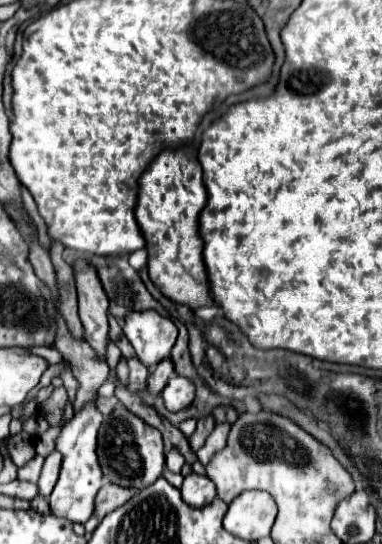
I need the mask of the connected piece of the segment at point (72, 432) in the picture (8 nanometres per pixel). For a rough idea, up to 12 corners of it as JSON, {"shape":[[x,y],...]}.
{"shape":[[86,401],[56,439],[56,517],[84,524],[100,487],[102,413]]}

